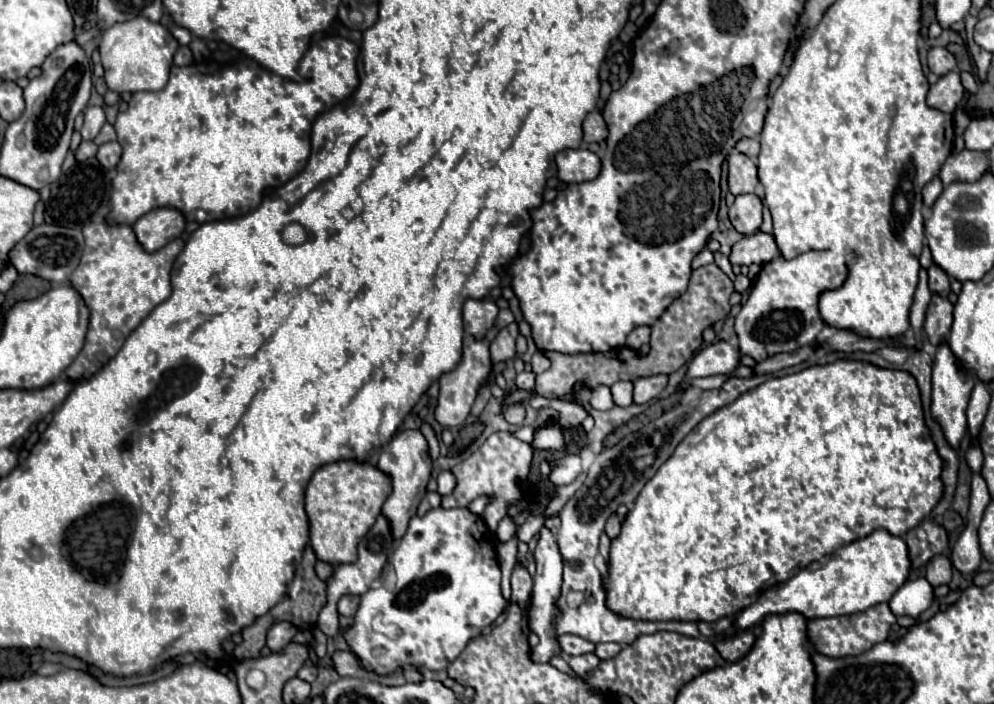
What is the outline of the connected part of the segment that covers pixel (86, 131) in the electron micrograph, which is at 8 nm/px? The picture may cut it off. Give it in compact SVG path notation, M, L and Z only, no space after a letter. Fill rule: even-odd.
M87 107L83 129L81 129L81 137L83 139L95 139L95 135L103 127L103 123L105 123L103 107Z

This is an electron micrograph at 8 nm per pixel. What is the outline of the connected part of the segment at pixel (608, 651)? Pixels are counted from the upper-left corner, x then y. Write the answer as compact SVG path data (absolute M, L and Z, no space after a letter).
M597 643L595 645L595 655L603 661L603 659L609 659L609 657L615 657L617 653L621 651L621 647L617 643Z

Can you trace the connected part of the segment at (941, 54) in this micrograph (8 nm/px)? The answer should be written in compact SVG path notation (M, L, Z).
M931 47L929 51L929 69L935 75L945 75L955 69L955 57L945 47Z

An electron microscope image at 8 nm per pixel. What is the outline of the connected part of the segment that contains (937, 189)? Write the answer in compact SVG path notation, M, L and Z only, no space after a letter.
M935 177L929 185L925 185L925 189L923 189L923 205L925 205L925 209L933 207L937 197L941 195L941 191L943 191L943 183L941 183L939 177Z

